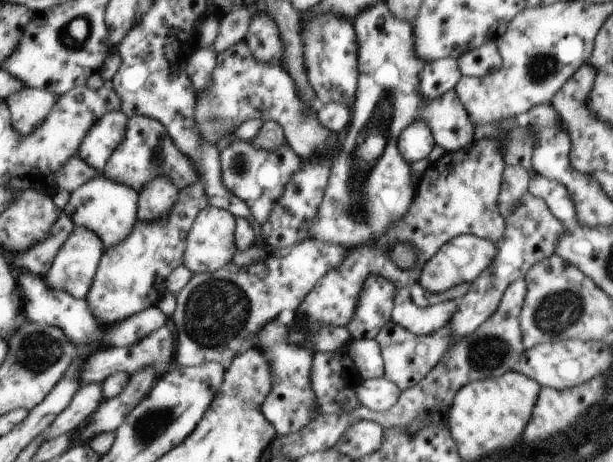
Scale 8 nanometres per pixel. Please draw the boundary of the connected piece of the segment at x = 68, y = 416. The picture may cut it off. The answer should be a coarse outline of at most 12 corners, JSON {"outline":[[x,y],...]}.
{"outline":[[103,383],[82,386],[43,434],[45,439],[82,427],[106,401]]}

